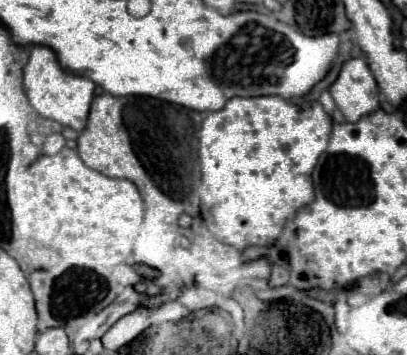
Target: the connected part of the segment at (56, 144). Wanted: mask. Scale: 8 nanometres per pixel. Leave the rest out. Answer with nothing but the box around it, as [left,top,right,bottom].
[42,133,66,155]

